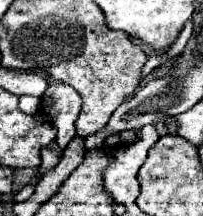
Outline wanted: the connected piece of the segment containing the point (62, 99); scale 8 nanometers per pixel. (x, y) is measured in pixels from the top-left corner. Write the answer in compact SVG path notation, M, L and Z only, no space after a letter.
M66 83L48 85L48 89L42 95L40 113L48 117L52 125L56 125L56 145L64 151L66 145L76 137L76 119L80 113L82 99L80 95Z

